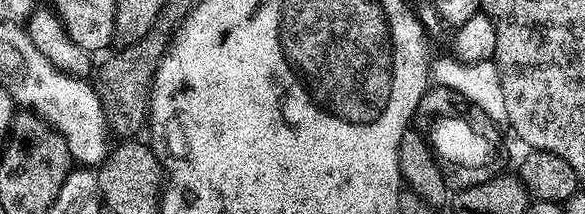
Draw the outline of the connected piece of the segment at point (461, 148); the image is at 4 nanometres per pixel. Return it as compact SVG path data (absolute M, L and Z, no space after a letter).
M427 87L418 103L417 115L423 116L430 123L430 147L434 150L438 165L442 167L442 177L451 189L480 186L480 182L488 182L503 171L499 125L493 124L484 110L456 94L451 88Z

